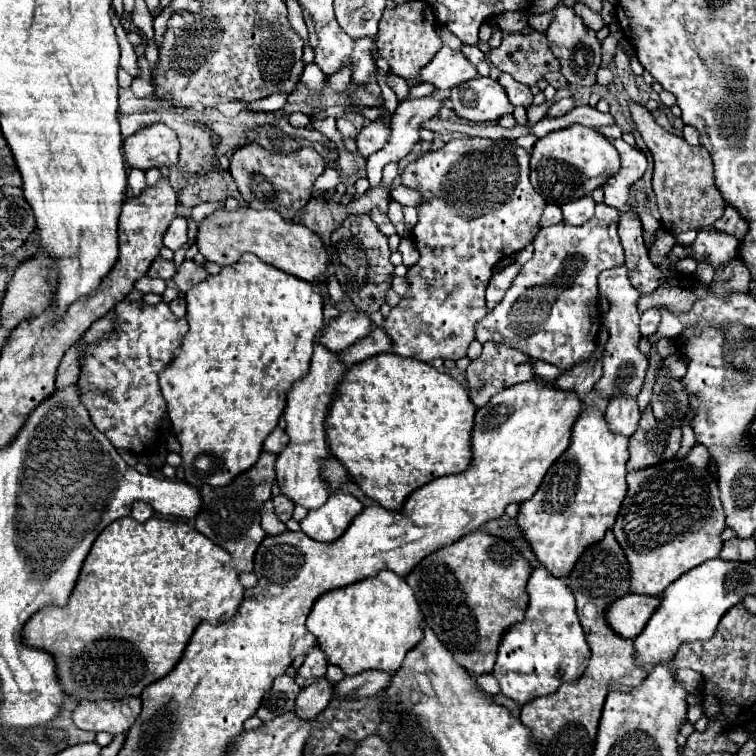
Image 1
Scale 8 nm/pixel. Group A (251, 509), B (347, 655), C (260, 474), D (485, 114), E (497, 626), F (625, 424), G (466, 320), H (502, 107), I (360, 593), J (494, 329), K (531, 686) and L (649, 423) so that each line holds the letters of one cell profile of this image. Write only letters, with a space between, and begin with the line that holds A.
A C
B I
D H
E
F
G
J
K
L

